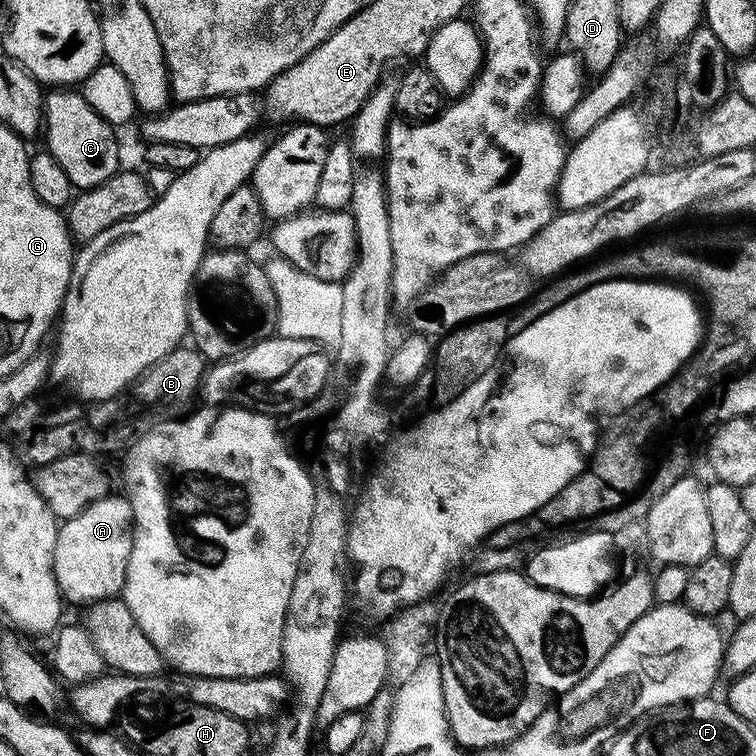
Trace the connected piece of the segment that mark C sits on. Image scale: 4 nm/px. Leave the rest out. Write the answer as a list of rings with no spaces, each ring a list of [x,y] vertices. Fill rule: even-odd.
[[[53,87],[44,96],[43,147],[58,161],[62,170],[66,170],[66,175],[70,178],[73,189],[93,188],[106,182],[106,178],[110,178],[115,172],[121,171],[120,144],[112,132],[115,132],[113,125],[107,124],[96,113],[94,106],[90,106],[90,102],[86,102],[83,91],[73,90],[71,87]]]

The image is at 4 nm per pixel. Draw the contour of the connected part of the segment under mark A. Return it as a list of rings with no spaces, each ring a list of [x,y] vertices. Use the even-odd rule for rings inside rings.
[[[116,495],[104,496],[98,502],[86,506],[86,510],[82,510],[82,514],[63,521],[59,525],[60,533],[56,543],[56,581],[60,586],[60,595],[69,605],[91,606],[98,600],[110,600],[123,593],[130,554],[134,550],[136,515],[132,509],[131,499],[127,495]]]

